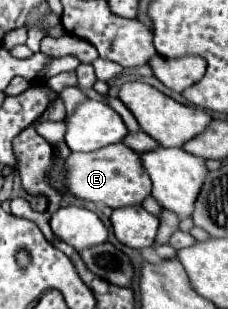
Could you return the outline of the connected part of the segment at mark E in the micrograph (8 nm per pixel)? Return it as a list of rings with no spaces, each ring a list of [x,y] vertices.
[[[114,143],[90,153],[70,153],[62,163],[64,187],[82,201],[102,203],[112,209],[140,205],[150,195],[150,177],[138,163],[138,153],[132,153],[124,143]]]

